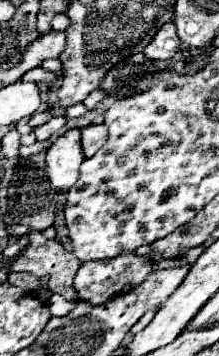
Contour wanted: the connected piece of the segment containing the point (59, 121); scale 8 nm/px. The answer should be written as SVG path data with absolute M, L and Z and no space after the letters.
M59 116L59 118L51 118L49 122L37 126L37 128L33 130L33 134L37 136L37 140L47 140L47 138L53 136L57 130L61 130L61 128L65 126L65 122L67 122L67 120L65 120L63 116Z

